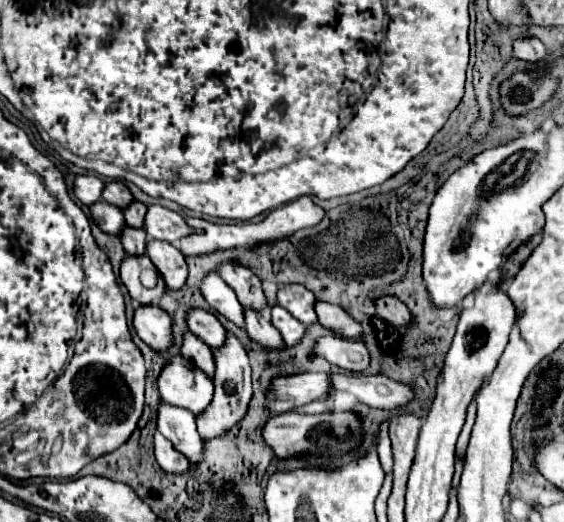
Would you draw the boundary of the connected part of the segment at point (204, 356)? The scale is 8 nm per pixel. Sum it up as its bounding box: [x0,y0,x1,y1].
[180,331,216,379]

